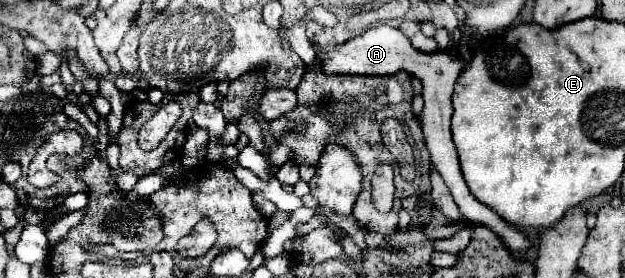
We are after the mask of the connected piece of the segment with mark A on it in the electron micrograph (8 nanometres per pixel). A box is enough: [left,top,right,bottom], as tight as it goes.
[323,25,529,253]

